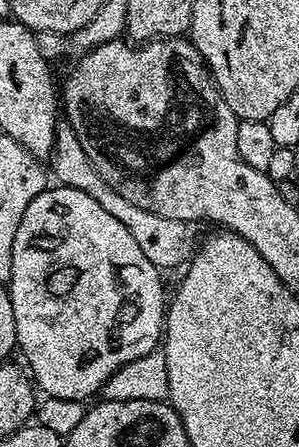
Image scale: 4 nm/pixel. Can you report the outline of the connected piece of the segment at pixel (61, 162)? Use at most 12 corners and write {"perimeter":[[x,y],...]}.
{"perimeter":[[67,123],[51,154],[56,184],[91,195],[157,269],[180,270],[194,226],[123,199]]}

